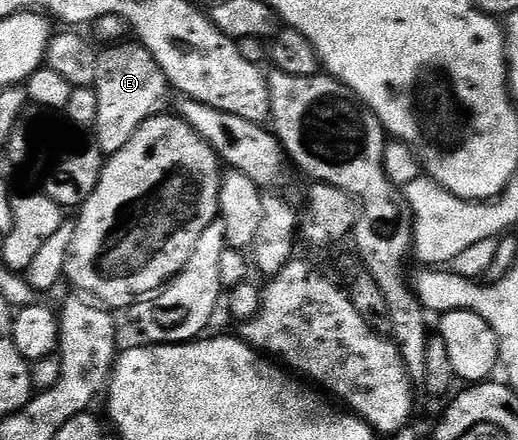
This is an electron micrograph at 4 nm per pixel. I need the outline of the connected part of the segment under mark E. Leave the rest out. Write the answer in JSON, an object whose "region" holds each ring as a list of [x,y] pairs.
{"region":[[[139,41],[131,42],[103,48],[98,57],[98,77],[94,84],[98,93],[98,121],[94,128],[94,143],[103,149],[105,156],[118,153],[118,149],[134,137],[142,121],[169,110],[170,84],[166,73],[162,73],[158,61],[154,61],[152,54]]]}

